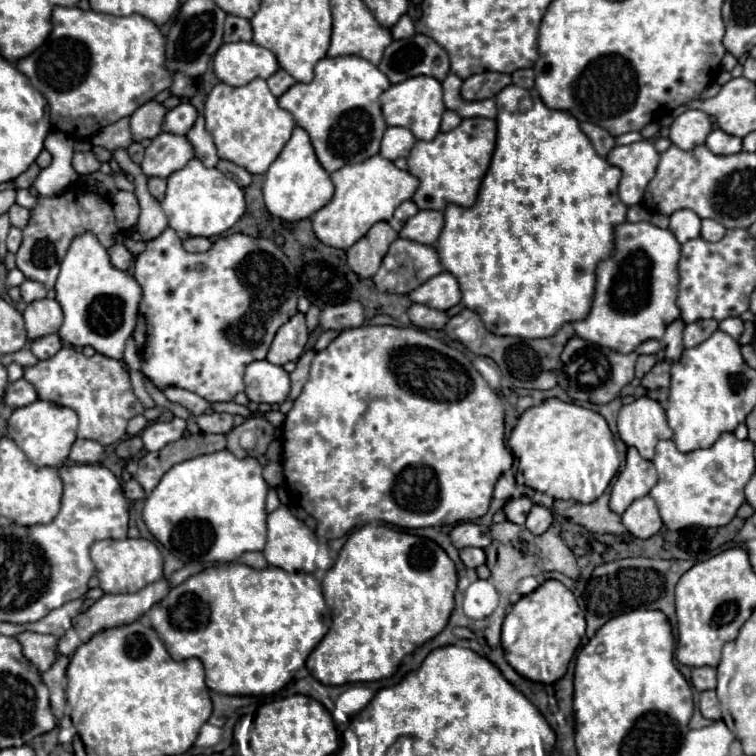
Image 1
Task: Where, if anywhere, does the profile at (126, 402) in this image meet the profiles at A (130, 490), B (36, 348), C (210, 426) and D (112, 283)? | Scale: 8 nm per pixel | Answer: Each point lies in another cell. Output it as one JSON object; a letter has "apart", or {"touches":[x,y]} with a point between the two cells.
{"A":"apart","B":{"touches":[53,354]},"C":"apart","D":{"touches":[108,356]}}

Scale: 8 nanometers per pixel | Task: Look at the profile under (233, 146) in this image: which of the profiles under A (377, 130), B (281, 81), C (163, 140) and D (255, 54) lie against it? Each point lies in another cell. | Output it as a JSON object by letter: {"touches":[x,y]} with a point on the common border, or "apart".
{"A":{"touches":[287,111]},"B":{"touches":[270,89]},"C":"apart","D":{"touches":[243,84]}}

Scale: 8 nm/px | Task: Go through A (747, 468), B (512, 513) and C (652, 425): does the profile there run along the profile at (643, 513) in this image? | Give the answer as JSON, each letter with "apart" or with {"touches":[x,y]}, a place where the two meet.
{"A":{"touches":[658,511]},"B":"apart","C":"apart"}

